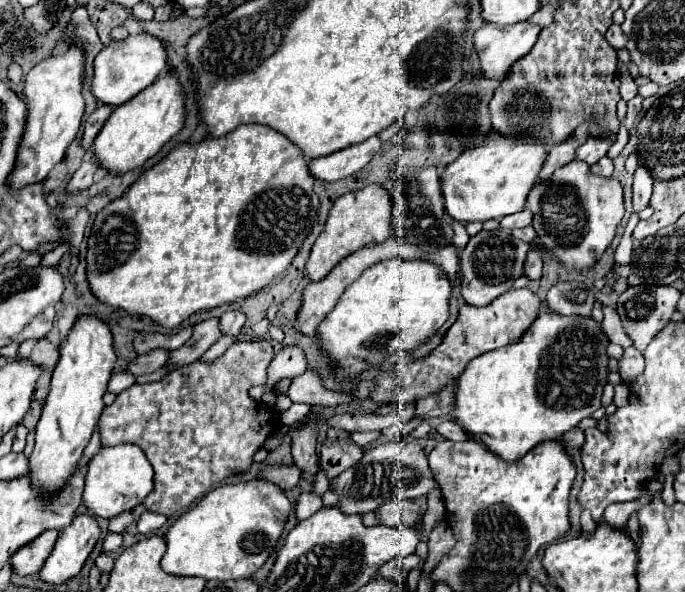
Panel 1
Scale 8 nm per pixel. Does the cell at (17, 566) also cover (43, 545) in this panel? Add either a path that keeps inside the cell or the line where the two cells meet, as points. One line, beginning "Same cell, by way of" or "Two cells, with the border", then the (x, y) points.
Same cell, by way of (28, 568)

